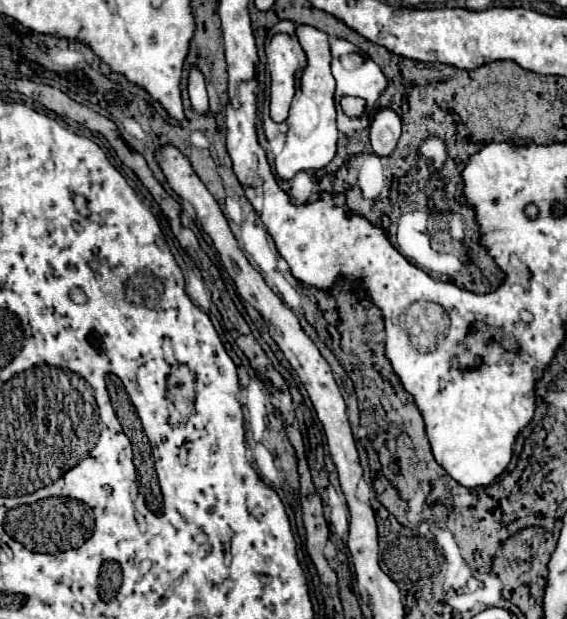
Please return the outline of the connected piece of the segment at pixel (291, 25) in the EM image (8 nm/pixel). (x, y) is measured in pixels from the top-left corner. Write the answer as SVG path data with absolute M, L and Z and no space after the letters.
M280 20L280 22L276 22L274 26L272 26L272 32L274 34L278 34L278 32L286 32L290 38L292 38L292 42L296 44L296 22L294 20Z

